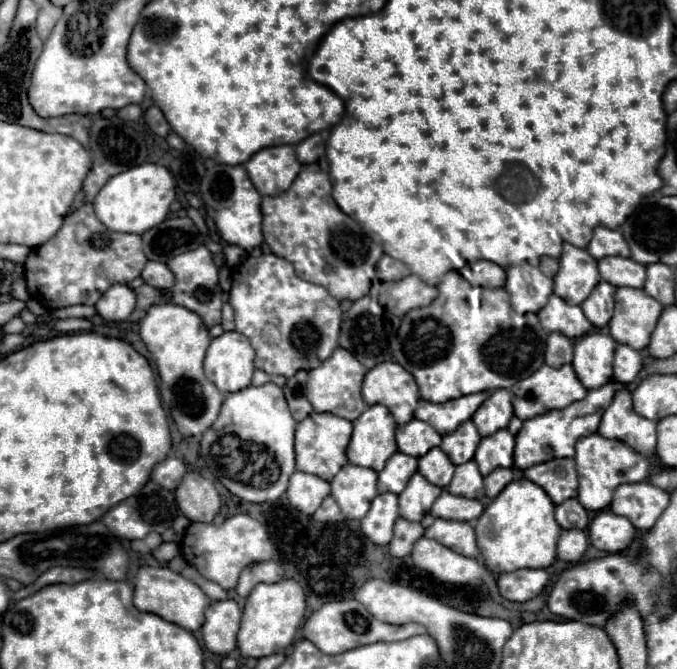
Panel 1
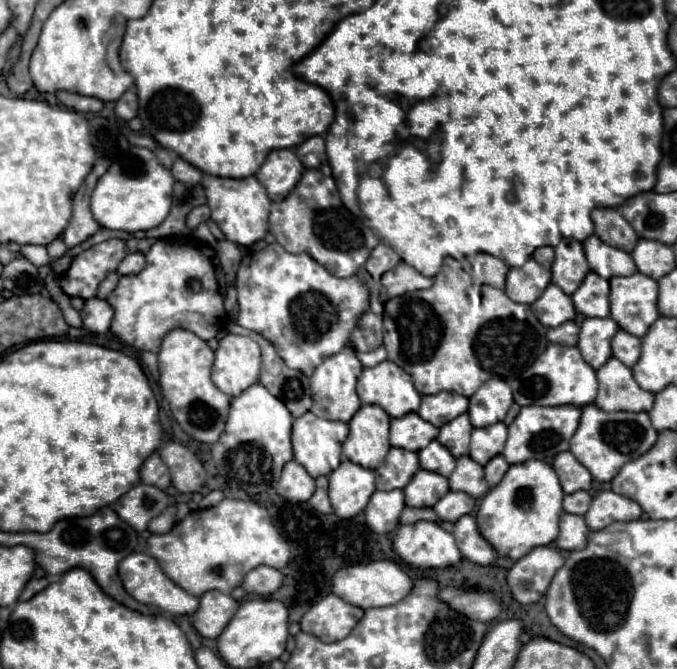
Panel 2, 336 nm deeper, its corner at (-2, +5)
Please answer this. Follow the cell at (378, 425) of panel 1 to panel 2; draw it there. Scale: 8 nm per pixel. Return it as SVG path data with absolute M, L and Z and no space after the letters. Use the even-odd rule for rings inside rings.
M361 406L349 420L349 436L343 442L343 454L363 466L375 470L389 452L389 414L379 406Z

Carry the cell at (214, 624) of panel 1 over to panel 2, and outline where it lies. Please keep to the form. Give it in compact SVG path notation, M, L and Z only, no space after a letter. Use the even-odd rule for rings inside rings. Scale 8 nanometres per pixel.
M211 590L201 596L201 606L191 616L191 624L205 638L219 638L237 608L239 602L235 598L219 590Z

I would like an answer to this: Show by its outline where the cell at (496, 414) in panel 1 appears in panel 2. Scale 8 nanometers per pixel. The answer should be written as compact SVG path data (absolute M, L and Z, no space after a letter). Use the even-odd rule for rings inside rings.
M487 380L471 398L469 398L469 418L475 428L483 428L495 422L503 422L507 410L513 404L513 394L507 382Z

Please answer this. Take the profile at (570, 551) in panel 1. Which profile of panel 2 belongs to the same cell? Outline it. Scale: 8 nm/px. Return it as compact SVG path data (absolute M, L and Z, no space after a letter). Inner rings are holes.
M561 514L559 522L559 536L555 540L559 550L583 550L589 538L589 526L585 524L583 516L577 514Z

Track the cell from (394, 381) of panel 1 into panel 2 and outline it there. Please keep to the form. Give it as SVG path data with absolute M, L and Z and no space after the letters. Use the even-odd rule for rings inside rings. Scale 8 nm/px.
M391 360L365 368L357 380L357 394L363 404L381 406L391 418L417 412L421 404L411 376Z

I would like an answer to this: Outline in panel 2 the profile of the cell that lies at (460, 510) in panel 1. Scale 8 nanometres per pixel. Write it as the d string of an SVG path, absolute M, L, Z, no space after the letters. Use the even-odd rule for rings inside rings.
M447 492L435 506L433 510L441 520L447 522L457 522L457 518L471 514L475 510L475 500L465 494L465 492Z

